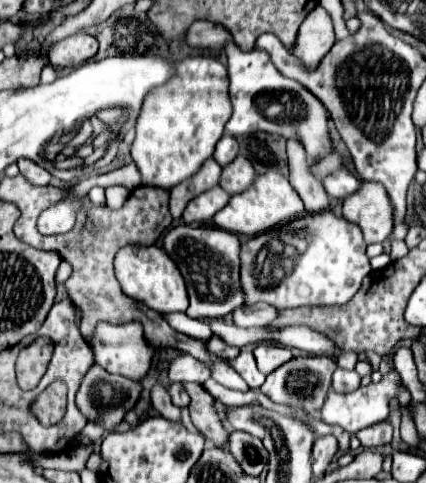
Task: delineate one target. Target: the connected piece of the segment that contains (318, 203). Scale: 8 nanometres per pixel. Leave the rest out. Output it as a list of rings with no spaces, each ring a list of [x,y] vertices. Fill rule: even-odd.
[[[287,141],[289,155],[289,183],[299,193],[305,203],[307,213],[317,213],[329,207],[329,195],[323,189],[323,183],[311,175],[305,149],[299,141]]]

